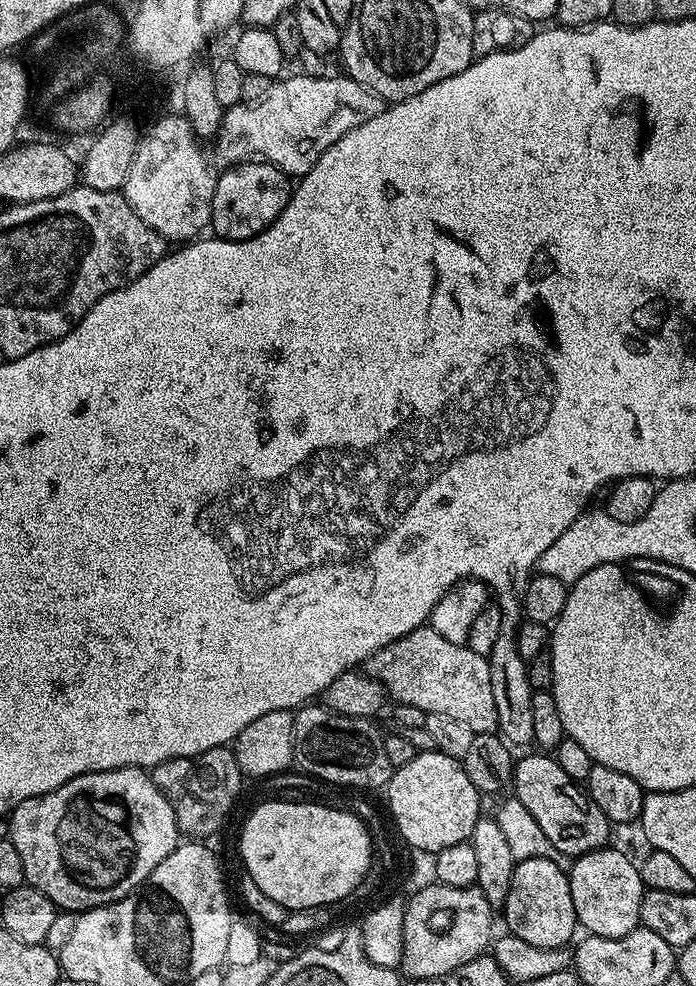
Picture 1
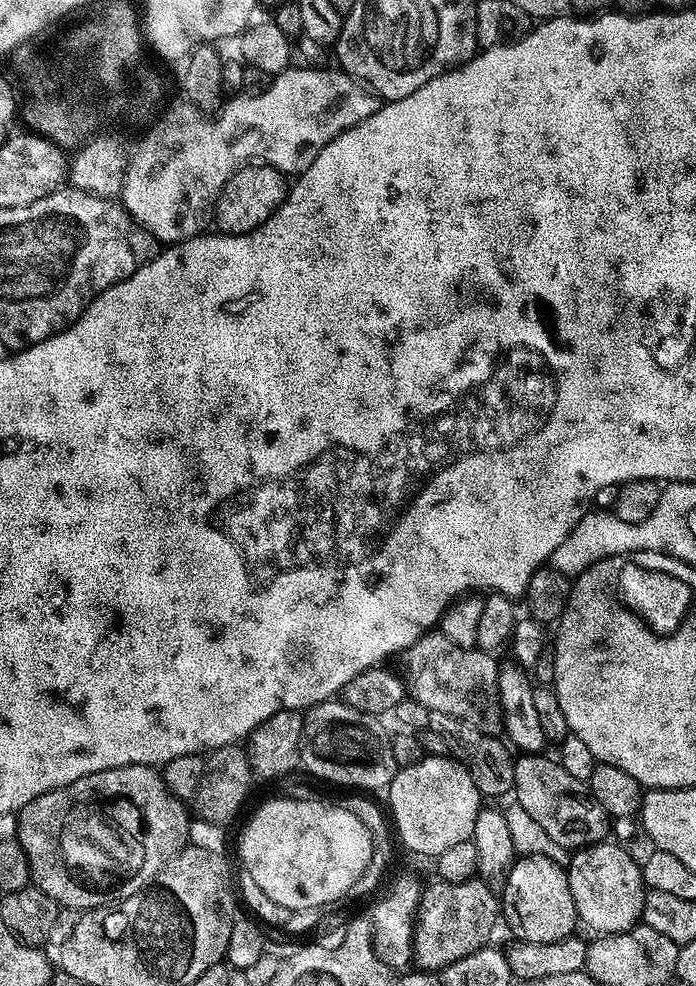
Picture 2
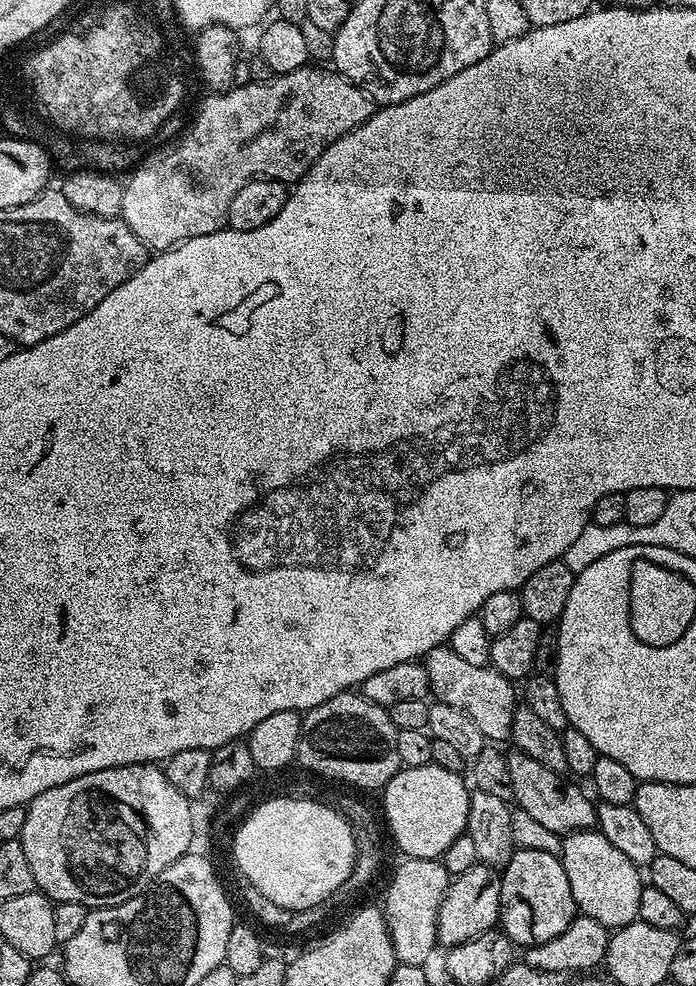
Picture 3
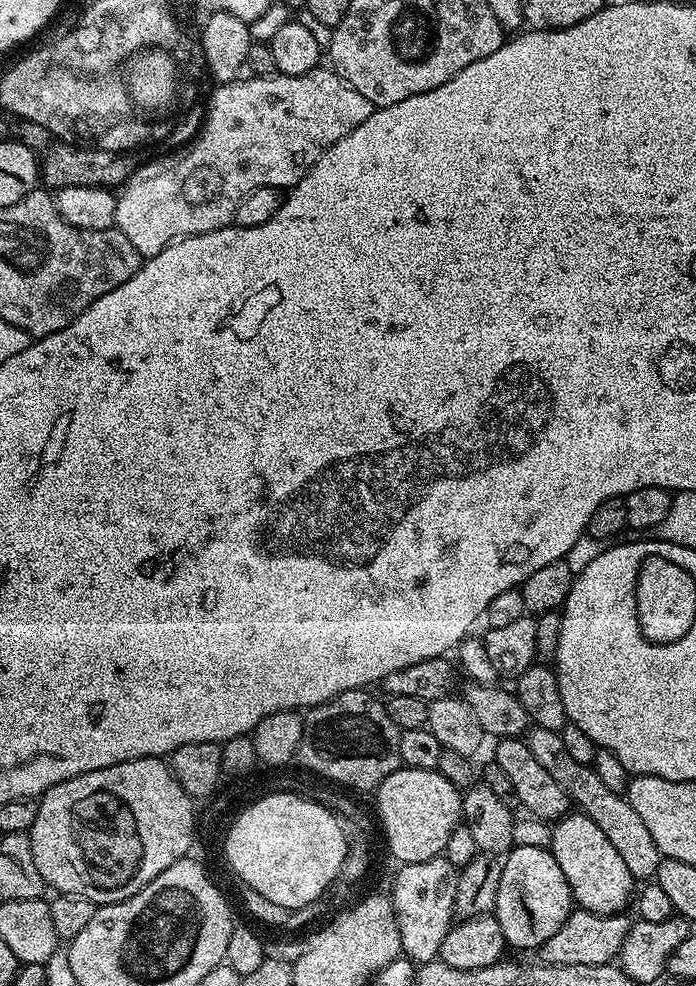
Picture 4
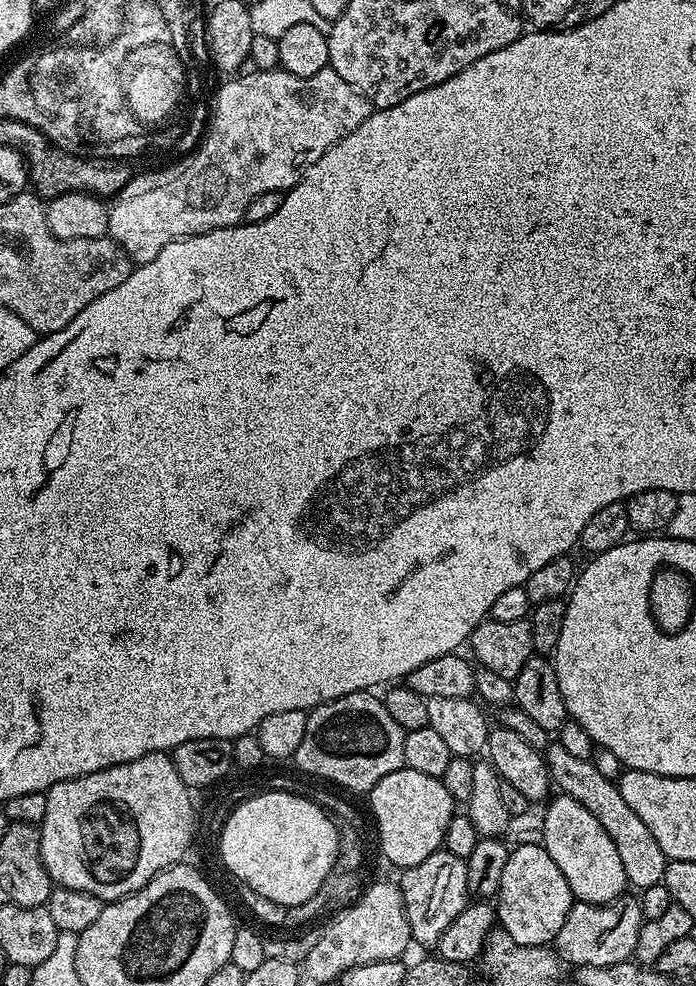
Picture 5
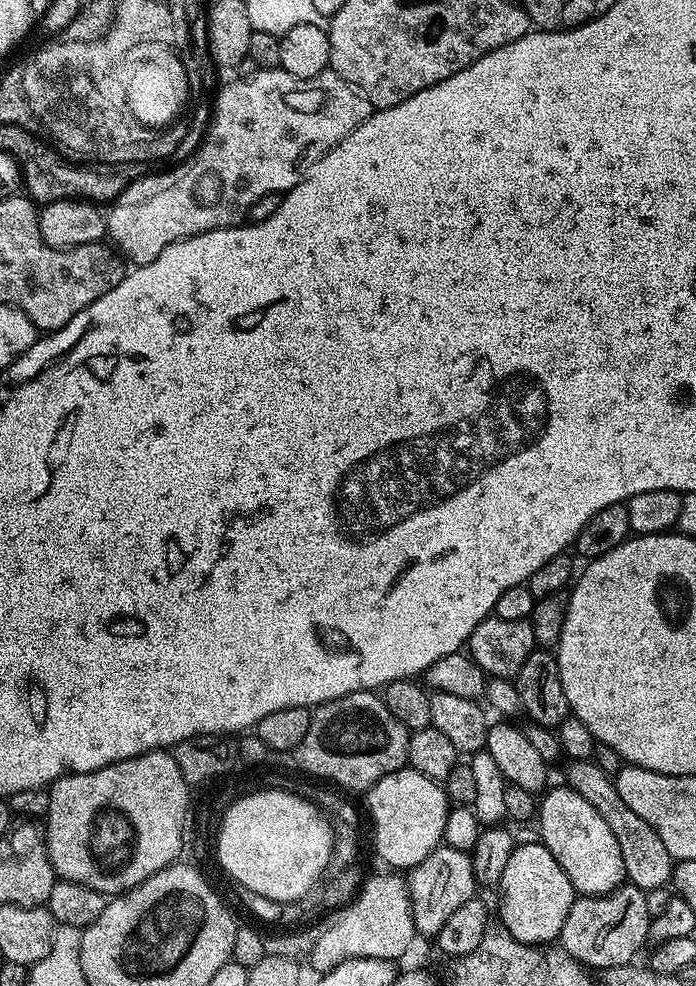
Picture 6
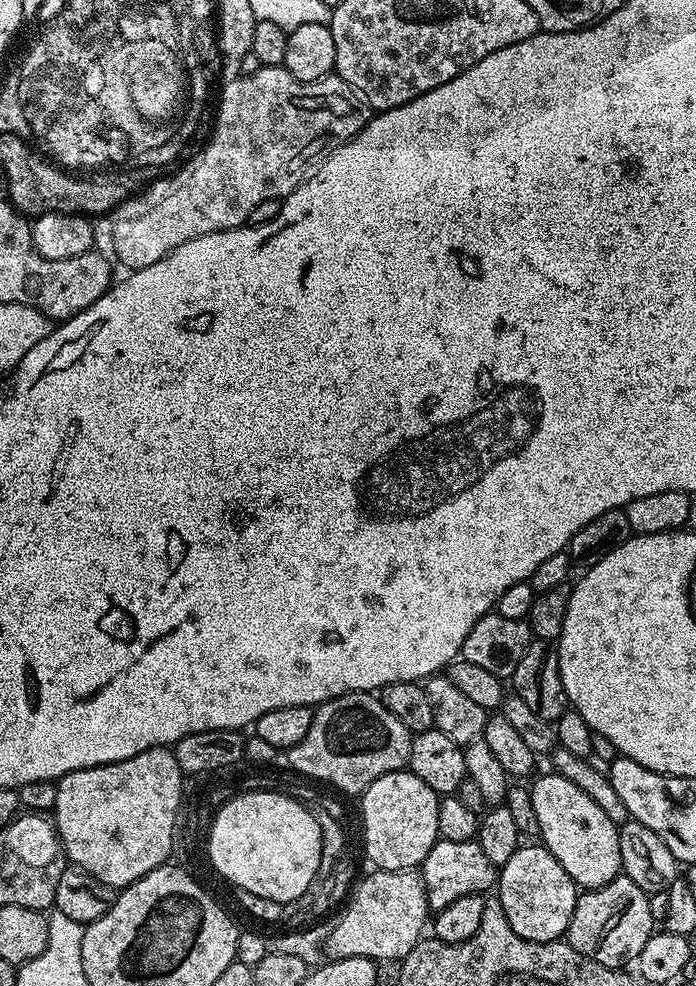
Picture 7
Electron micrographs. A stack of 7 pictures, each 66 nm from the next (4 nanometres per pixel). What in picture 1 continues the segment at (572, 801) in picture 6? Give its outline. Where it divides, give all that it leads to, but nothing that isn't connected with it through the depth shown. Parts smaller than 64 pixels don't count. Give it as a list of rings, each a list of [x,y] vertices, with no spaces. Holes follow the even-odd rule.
[[[614,846],[575,857],[572,869],[568,871],[568,881],[576,918],[585,933],[602,938],[622,938],[641,927],[640,907],[646,889],[639,867]]]

